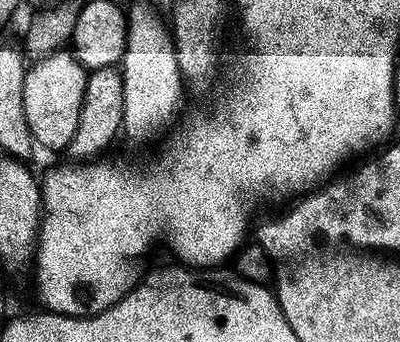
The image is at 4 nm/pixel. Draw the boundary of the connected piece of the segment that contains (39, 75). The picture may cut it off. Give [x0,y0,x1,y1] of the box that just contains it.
[25,48,88,151]

